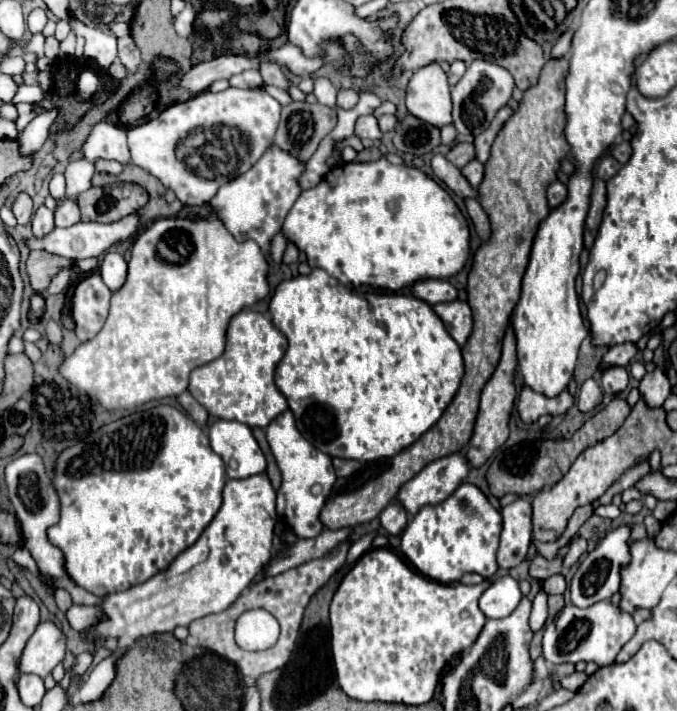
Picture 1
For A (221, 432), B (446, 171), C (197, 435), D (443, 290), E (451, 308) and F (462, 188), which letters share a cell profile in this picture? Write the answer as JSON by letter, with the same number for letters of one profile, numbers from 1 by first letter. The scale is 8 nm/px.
{"A":1,"B":2,"C":3,"D":4,"E":5,"F":2}

